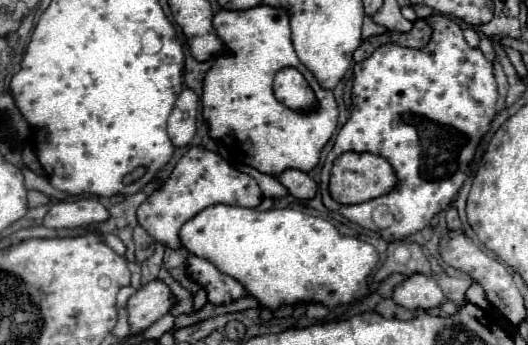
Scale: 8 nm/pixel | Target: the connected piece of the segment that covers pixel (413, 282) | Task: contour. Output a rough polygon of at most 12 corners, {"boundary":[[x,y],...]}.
{"boundary":[[412,275],[392,299],[406,309],[432,309],[446,301],[436,279]]}

